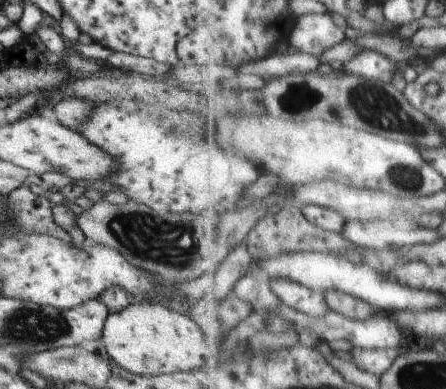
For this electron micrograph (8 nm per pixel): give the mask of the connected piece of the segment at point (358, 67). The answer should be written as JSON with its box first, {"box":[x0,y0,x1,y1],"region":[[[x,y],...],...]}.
{"box":[345,50,397,83],"region":[[[364,50],[358,54],[353,60],[345,63],[345,71],[354,74],[359,78],[379,79],[389,83],[393,72],[397,70],[397,66],[389,58],[385,58],[383,54],[377,54],[371,50]]]}

